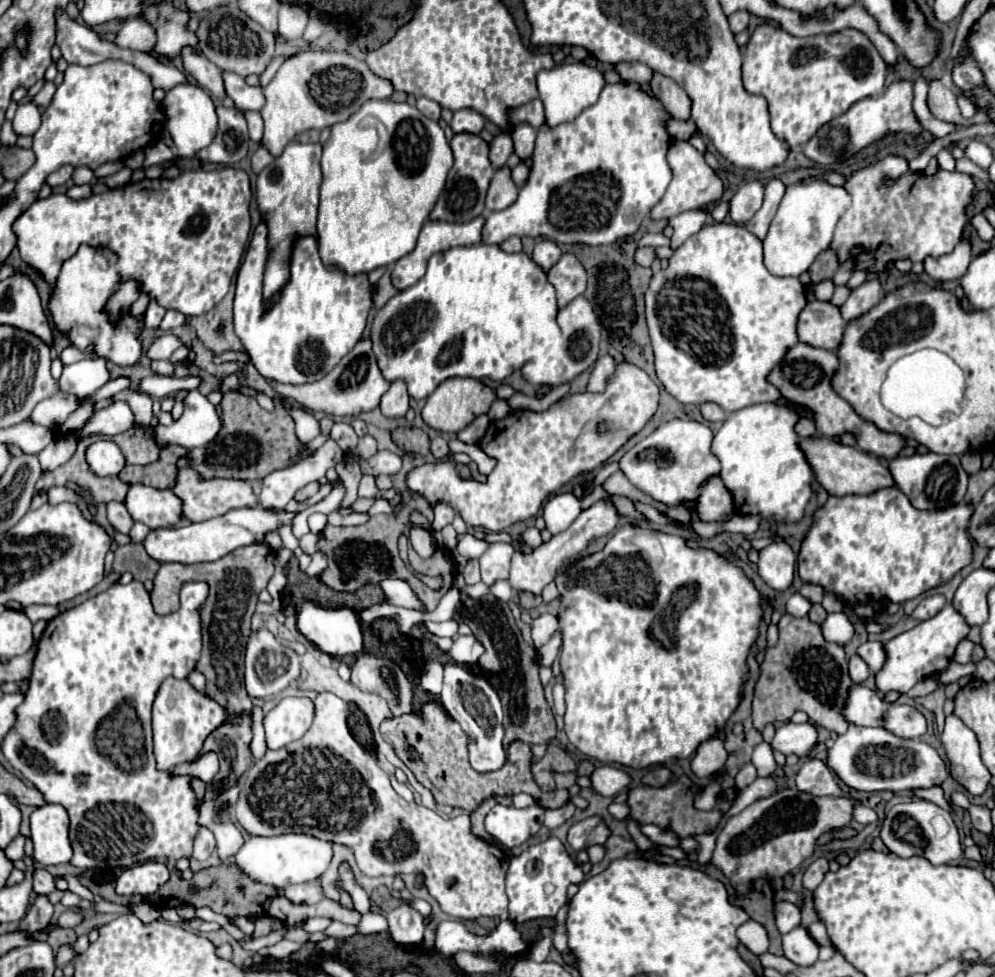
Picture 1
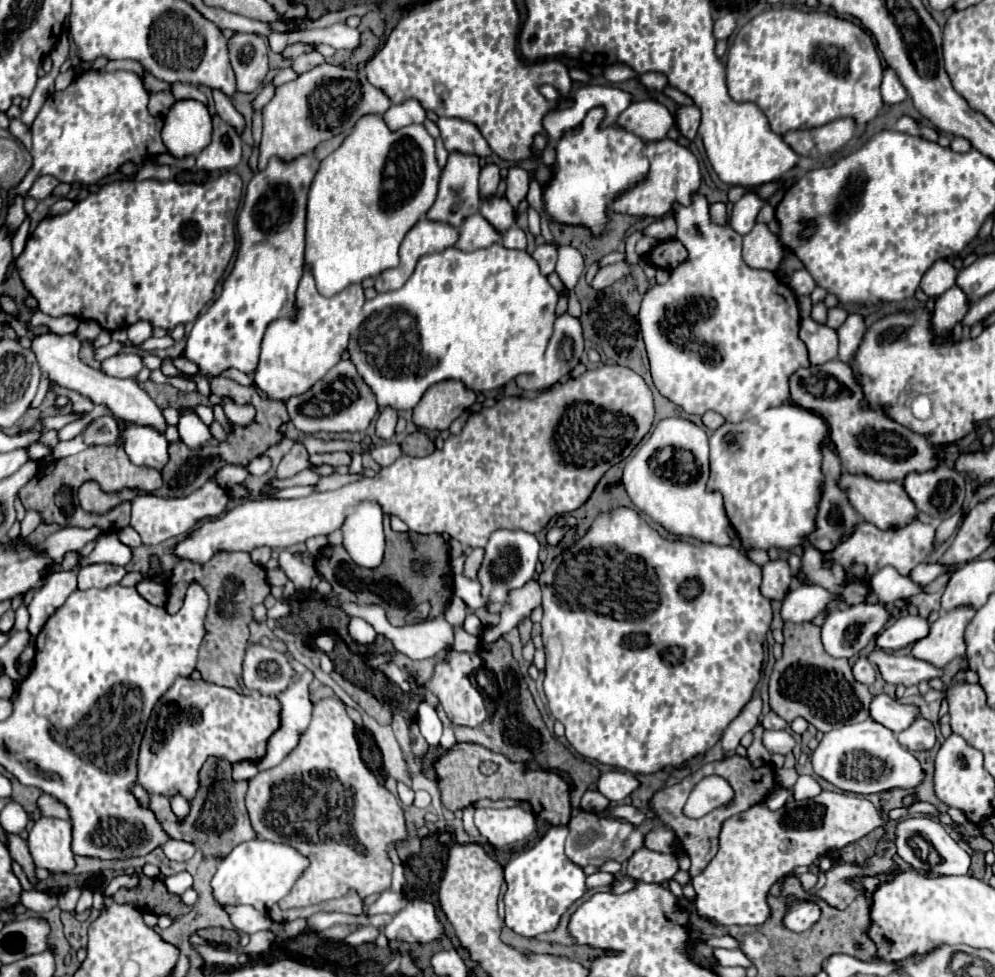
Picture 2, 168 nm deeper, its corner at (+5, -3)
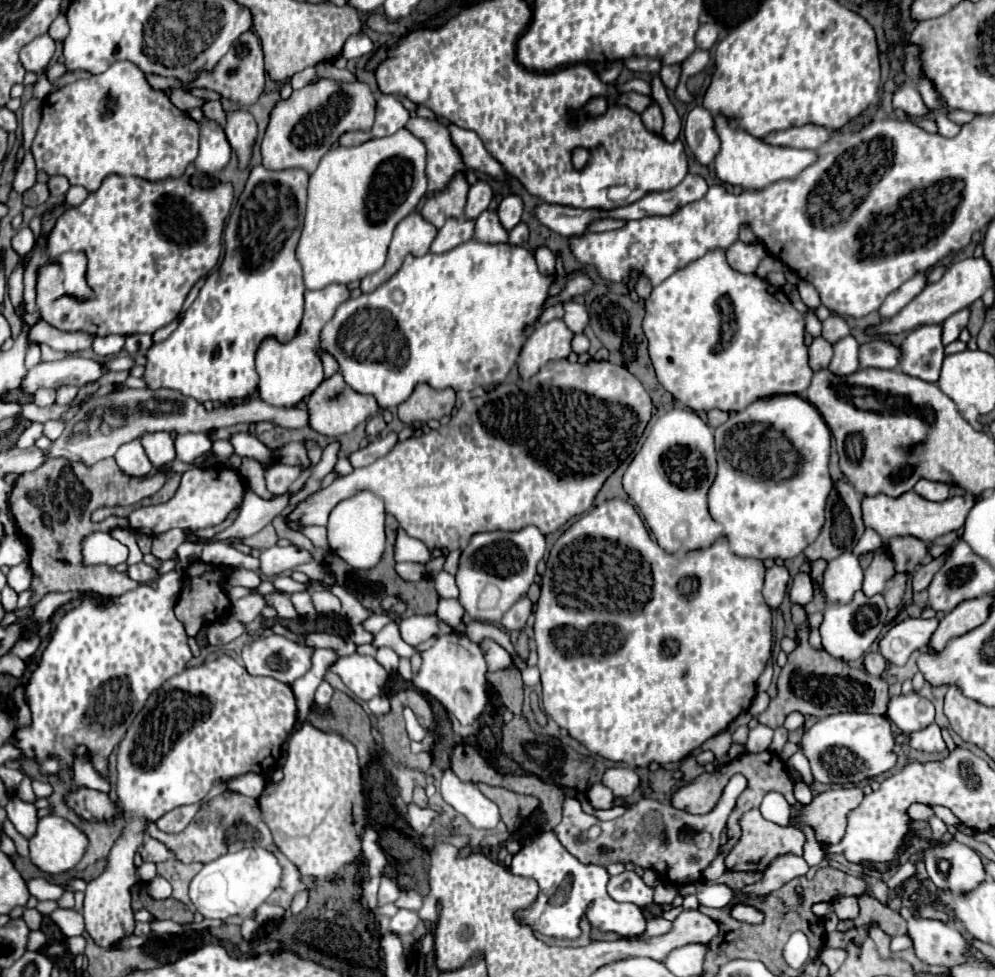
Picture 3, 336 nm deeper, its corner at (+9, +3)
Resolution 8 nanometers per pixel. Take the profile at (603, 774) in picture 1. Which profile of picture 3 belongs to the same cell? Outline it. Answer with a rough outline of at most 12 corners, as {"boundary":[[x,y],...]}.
{"boundary":[[608,768],[602,784],[616,798],[638,788],[632,768]]}

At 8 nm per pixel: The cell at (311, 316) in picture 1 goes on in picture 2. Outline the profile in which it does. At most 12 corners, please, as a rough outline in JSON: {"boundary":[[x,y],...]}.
{"boundary":[[306,268],[296,320],[274,320],[254,384],[280,402],[340,362],[352,284],[320,296]]}

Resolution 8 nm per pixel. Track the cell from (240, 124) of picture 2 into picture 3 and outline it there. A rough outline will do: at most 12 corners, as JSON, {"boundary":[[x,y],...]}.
{"boundary":[[246,110],[226,112],[226,138],[246,168],[256,120]]}

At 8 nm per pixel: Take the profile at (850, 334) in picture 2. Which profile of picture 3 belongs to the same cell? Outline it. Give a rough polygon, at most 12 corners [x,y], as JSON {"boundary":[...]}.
{"boundary":[[854,336],[834,344],[828,368],[838,376],[858,370],[858,342]]}

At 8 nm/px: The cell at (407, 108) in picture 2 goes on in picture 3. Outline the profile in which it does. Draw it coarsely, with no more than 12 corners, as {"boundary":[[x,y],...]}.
{"boundary":[[380,96],[372,136],[404,128],[410,112],[398,96]]}

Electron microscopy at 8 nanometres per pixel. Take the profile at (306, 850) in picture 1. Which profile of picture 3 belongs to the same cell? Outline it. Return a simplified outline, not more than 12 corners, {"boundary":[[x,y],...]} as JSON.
{"boundary":[[274,852],[204,864],[190,898],[204,918],[248,918],[278,888]]}

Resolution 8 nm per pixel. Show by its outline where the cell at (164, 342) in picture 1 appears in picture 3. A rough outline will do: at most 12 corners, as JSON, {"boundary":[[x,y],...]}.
{"boundary":[[82,356],[40,362],[22,392],[82,386],[108,374],[100,360]]}

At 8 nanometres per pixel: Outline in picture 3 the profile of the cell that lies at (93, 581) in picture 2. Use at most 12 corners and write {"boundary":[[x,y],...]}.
{"boundary":[[138,562],[128,566],[132,580],[146,584],[158,578],[158,570]]}

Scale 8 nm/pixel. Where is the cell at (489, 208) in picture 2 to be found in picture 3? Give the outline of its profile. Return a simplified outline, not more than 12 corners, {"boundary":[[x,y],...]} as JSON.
{"boundary":[[496,210],[476,218],[474,240],[508,242],[508,230]]}

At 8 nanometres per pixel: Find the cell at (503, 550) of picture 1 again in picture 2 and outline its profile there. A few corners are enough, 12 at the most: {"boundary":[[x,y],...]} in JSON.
{"boundary":[[474,548],[464,562],[464,576],[476,580],[482,548]]}

